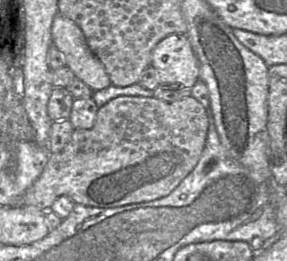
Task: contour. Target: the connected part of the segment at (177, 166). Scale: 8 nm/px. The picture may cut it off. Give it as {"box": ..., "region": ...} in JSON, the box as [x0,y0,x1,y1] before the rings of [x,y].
{"box":[22,96,208,211],"region":[[[191,96],[176,102],[165,102],[154,97],[116,97],[98,109],[92,128],[74,129],[63,150],[50,153],[43,172],[22,196],[22,205],[48,211],[57,198],[67,196],[75,204],[114,208],[165,197],[197,165],[206,144],[208,128],[205,108]]]}

